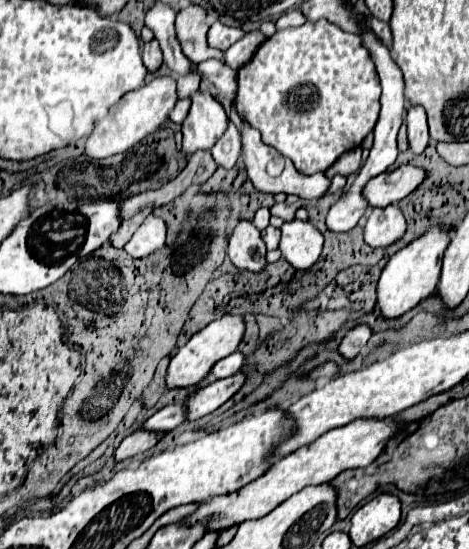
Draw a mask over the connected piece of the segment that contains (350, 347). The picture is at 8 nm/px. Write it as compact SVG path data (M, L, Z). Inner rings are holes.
M359 325L359 327L351 329L351 331L347 333L347 337L343 339L343 343L339 345L341 357L347 359L347 361L355 359L355 357L361 353L361 349L367 345L369 337L371 337L371 329L369 329L367 325Z

